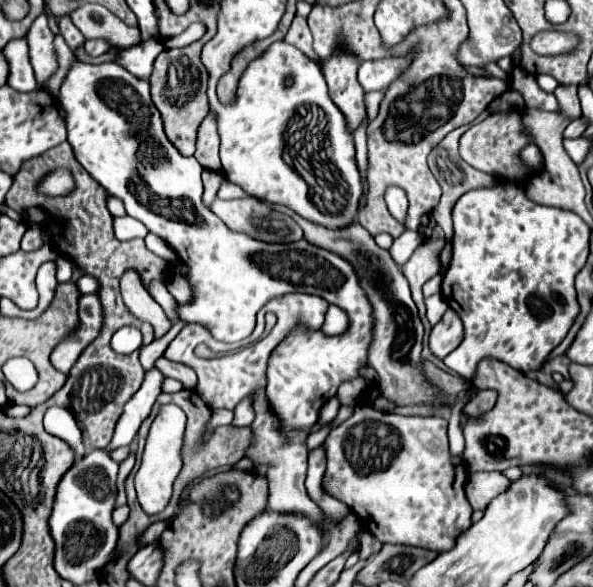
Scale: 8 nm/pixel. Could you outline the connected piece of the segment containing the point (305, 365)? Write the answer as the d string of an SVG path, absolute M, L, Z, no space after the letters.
M77 62L69 70L61 86L61 104L67 112L67 142L73 146L81 166L113 196L121 198L129 216L143 222L149 232L161 236L175 248L179 260L189 266L187 280L195 288L195 300L187 306L177 306L177 314L185 322L199 322L221 342L239 342L253 332L253 320L261 306L275 296L293 292L317 294L329 304L343 308L351 320L351 328L341 336L325 336L321 330L305 332L297 330L283 340L269 360L265 396L279 422L281 432L293 432L311 428L319 420L321 406L337 394L341 382L357 376L357 370L367 360L367 346L371 342L371 304L361 290L355 270L349 262L333 252L321 250L305 240L295 244L265 244L251 240L245 234L231 232L209 208L203 206L201 172L203 166L195 156L183 156L171 140L167 140L163 120L149 96L149 82L131 76L123 66L115 62L107 64L83 64Z

